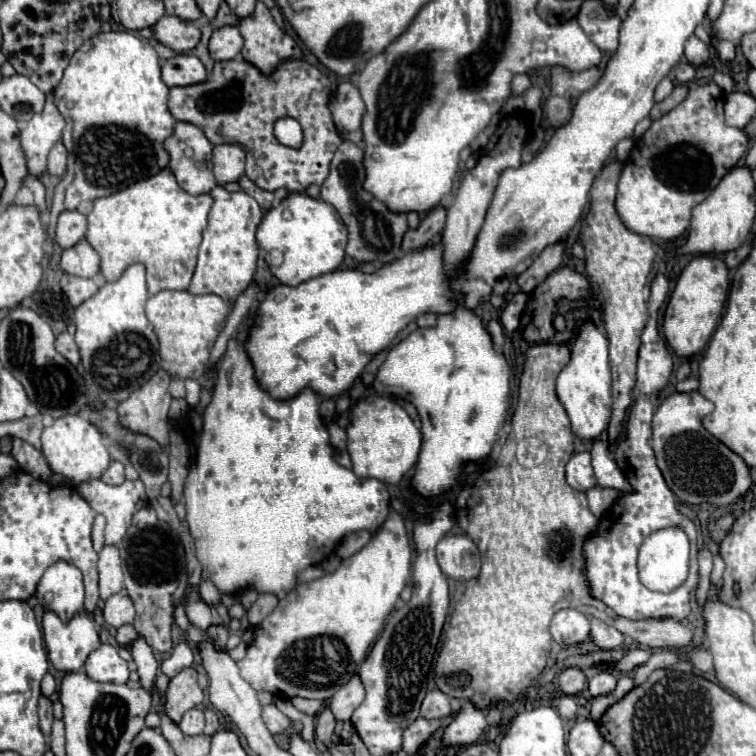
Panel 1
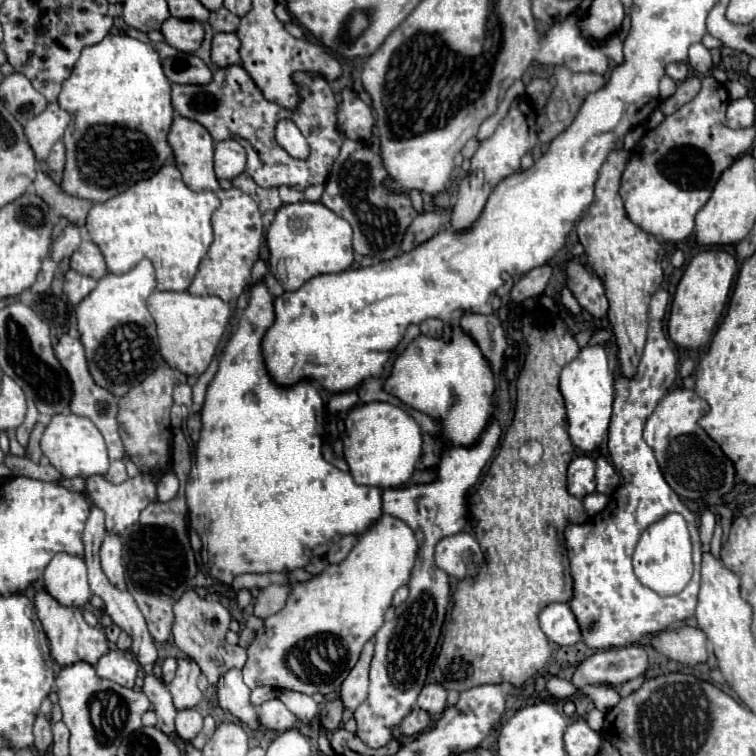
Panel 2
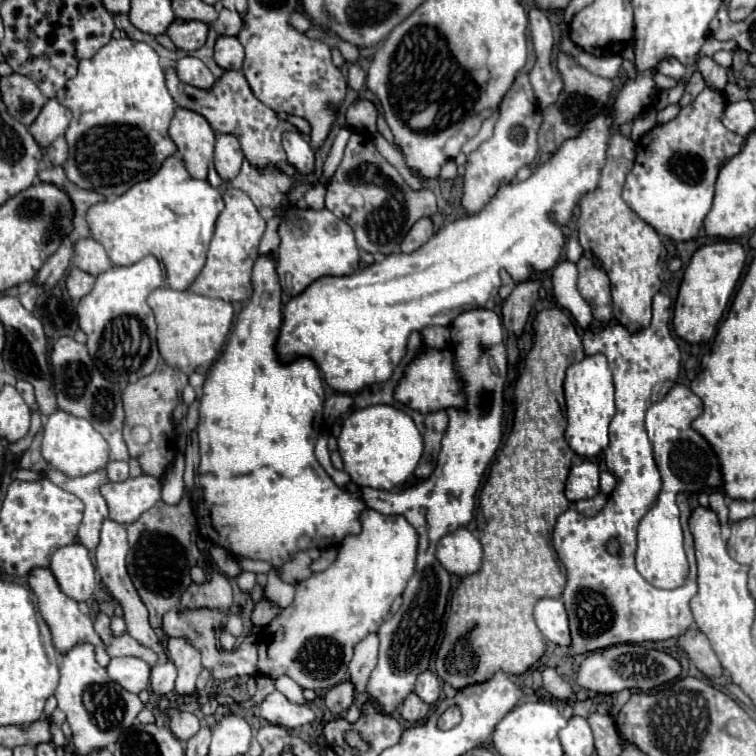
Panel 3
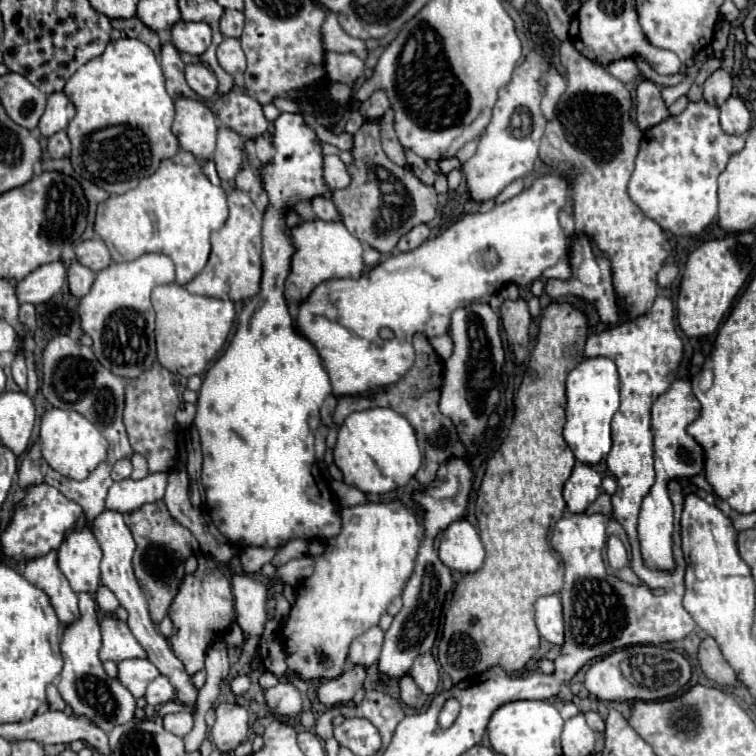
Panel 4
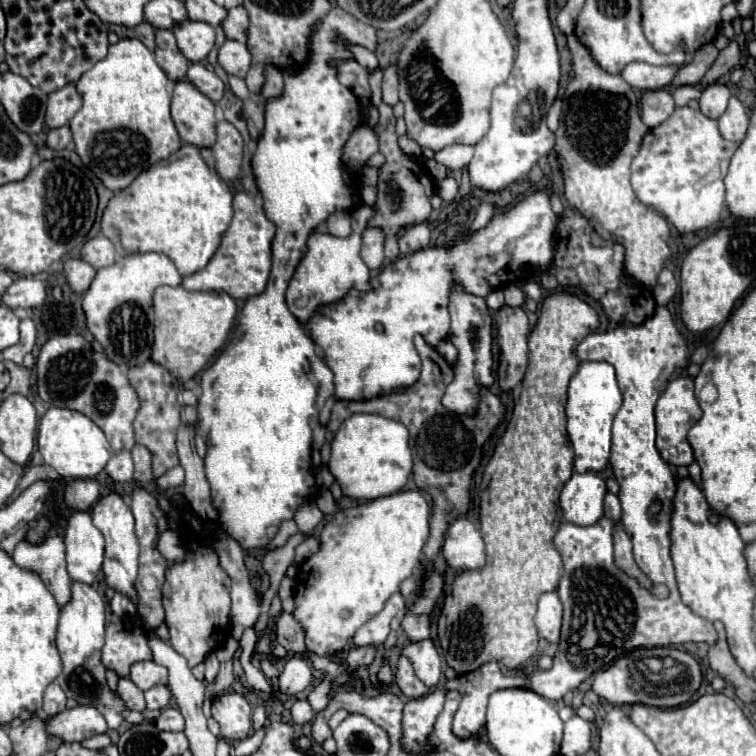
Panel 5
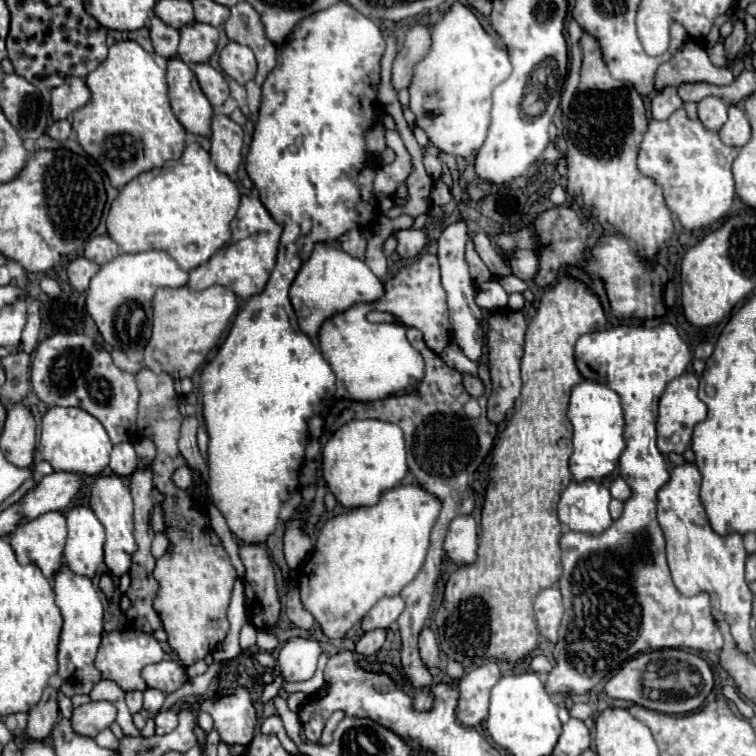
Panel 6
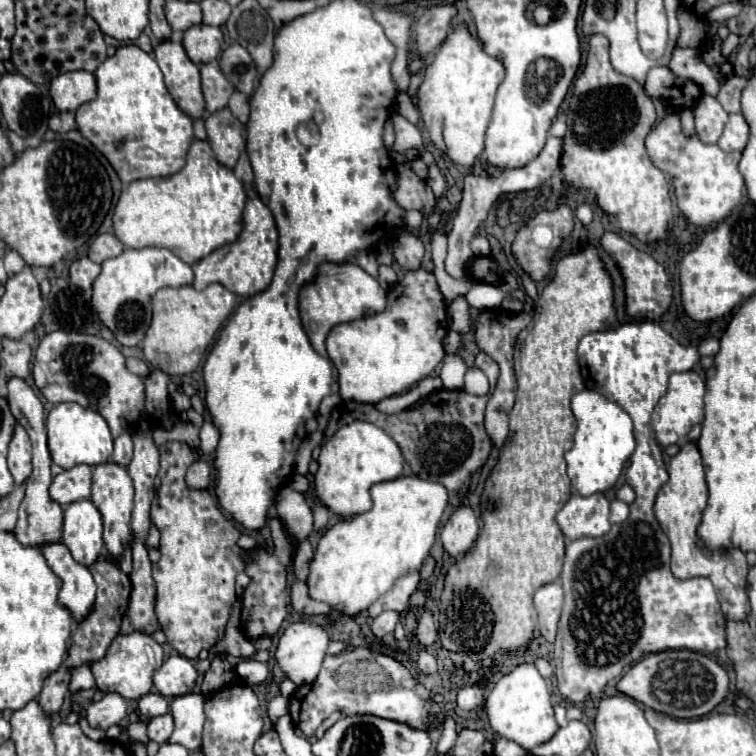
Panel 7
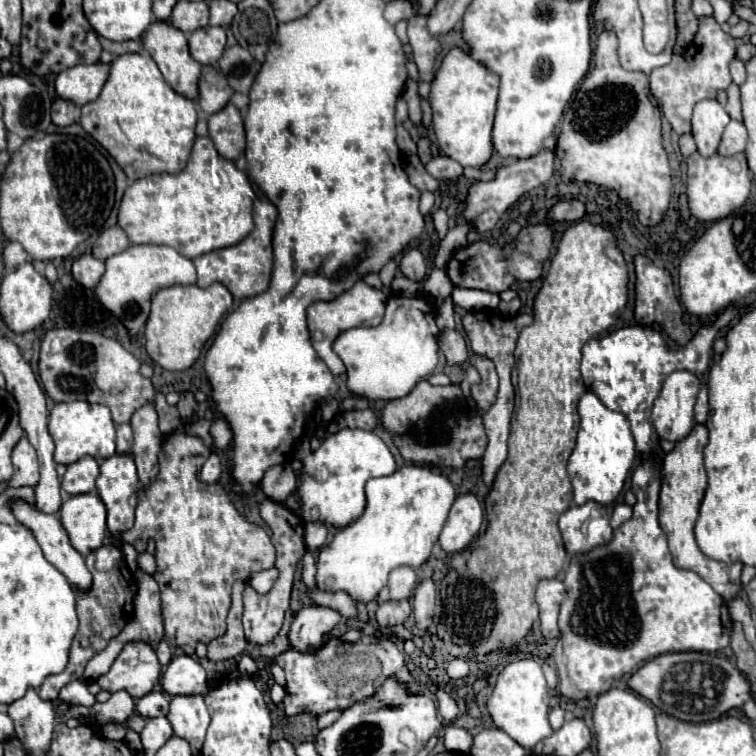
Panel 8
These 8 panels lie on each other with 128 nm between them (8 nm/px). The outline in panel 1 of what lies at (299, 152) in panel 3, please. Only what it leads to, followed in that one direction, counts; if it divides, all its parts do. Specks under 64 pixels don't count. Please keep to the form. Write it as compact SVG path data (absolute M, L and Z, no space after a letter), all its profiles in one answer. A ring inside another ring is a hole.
M294 118L278 120L276 126L274 126L274 134L286 146L300 148L300 144L302 144L302 128L300 128L300 124Z

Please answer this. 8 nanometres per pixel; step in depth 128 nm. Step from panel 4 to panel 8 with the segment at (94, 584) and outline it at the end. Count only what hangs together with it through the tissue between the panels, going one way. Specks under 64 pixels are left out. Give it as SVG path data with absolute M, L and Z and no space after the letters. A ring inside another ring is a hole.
M98 494L70 496L60 508L60 522L68 532L72 546L88 556L100 548L106 536L106 508Z

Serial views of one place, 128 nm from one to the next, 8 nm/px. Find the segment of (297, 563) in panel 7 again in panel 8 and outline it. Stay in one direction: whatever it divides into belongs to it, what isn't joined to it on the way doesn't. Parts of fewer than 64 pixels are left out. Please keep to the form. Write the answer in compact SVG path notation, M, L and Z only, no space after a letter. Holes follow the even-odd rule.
M308 550L306 554L304 554L304 558L302 558L302 580L304 580L304 584L308 586L308 588L316 588L316 582L314 582L314 566L316 564L316 560L314 560L314 554Z

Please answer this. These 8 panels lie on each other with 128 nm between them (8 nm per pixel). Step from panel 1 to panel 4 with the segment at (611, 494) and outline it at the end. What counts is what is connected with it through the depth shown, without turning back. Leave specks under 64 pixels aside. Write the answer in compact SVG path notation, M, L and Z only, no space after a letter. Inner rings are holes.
M602 492L600 498L596 498L596 502L592 502L592 506L588 506L586 512L588 512L588 514L604 514L604 516L610 516L610 514L612 514L610 496L608 496L606 492Z

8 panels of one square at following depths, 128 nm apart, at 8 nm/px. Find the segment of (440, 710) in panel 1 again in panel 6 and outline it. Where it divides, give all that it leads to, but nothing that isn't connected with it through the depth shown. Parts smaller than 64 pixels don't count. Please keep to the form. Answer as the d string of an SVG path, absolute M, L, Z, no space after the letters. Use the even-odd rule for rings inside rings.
M424 628L420 632L420 640L418 640L418 650L420 650L420 658L424 662L424 666L428 666L428 672L432 676L436 676L440 672L440 648L436 642L436 636L430 628Z

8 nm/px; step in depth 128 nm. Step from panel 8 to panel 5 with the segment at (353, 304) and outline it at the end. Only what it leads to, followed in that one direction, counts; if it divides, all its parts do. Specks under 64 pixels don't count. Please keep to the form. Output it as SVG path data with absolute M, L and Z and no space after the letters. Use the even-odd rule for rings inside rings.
M314 230L308 236L306 246L308 246L308 250L306 250L304 258L300 260L300 264L290 280L290 286L286 290L286 304L288 304L290 312L302 324L308 322L308 318L316 312L318 306L338 302L350 288L356 288L356 290L370 288L370 270L360 258L360 246L362 246L360 232L352 232L348 238L338 238L328 232Z

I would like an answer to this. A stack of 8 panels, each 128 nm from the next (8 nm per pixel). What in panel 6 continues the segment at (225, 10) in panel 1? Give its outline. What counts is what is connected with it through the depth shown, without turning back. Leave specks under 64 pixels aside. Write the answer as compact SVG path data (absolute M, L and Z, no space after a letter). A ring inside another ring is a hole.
M238 2L230 8L230 18L226 20L226 36L230 40L236 40L238 44L248 46L256 60L258 60L258 72L254 82L262 86L266 76L276 66L276 46L264 36L264 26L260 22L258 12L248 2Z

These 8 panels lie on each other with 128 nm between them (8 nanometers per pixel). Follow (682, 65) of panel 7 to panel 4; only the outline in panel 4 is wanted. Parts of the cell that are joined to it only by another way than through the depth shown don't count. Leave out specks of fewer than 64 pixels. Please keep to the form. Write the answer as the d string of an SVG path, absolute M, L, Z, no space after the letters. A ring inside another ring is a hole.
M622 58L622 60L616 60L616 62L610 62L606 66L606 70L614 76L614 78L620 78L620 82L632 82L632 80L640 80L642 74L640 70L636 68L634 60L632 58Z

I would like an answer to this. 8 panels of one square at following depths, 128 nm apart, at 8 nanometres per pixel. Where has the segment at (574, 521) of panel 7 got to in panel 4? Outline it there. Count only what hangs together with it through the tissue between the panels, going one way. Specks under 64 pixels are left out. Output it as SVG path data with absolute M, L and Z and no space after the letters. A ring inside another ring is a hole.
M576 464L572 476L564 486L564 500L570 512L584 512L602 492L600 474L594 468L584 468L584 464Z

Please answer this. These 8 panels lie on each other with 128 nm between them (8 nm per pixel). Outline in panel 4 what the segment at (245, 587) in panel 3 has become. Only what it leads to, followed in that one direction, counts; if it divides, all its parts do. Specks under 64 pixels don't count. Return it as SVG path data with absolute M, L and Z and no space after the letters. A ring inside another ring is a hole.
M244 548L242 554L240 554L242 570L244 570L246 574L256 574L256 572L260 572L262 566L268 564L268 562L274 558L276 552L278 552L276 548L272 548L272 550L270 550L270 548Z

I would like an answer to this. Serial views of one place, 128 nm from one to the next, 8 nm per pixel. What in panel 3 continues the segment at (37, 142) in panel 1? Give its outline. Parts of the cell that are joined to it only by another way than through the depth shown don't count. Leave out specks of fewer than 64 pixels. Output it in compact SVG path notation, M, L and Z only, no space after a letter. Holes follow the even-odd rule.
M50 98L44 104L44 110L40 112L40 118L32 122L30 134L36 138L36 142L44 148L50 146L58 136L62 136L70 124L70 110L64 108L56 98Z

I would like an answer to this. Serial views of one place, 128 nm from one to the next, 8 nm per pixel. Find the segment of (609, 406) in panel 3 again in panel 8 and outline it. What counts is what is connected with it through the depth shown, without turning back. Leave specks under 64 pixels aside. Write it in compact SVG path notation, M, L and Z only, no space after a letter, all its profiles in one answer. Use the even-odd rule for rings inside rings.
M586 392L578 402L580 428L576 446L568 458L568 476L574 488L574 502L584 504L594 500L602 506L614 502L614 498L622 492L624 480L634 466L636 448L630 432L630 422L624 414L608 410L596 394Z

